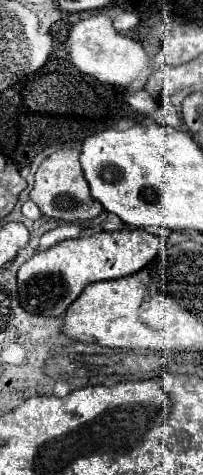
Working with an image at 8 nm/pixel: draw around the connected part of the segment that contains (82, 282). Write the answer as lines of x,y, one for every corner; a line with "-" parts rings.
144,230
98,232
74,240
64,240
44,252
36,252
18,270
18,298
24,310
38,316
62,316
78,298
84,286
100,280
130,276
144,268
162,250
162,238

